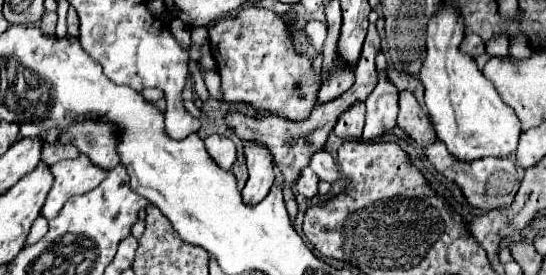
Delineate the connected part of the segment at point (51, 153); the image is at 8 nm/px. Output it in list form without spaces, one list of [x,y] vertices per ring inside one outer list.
[[[43,142],[43,146],[41,146],[41,162],[47,164],[47,166],[53,166],[59,160],[77,158],[77,156],[79,156],[79,150],[73,144],[49,144],[49,142]]]

